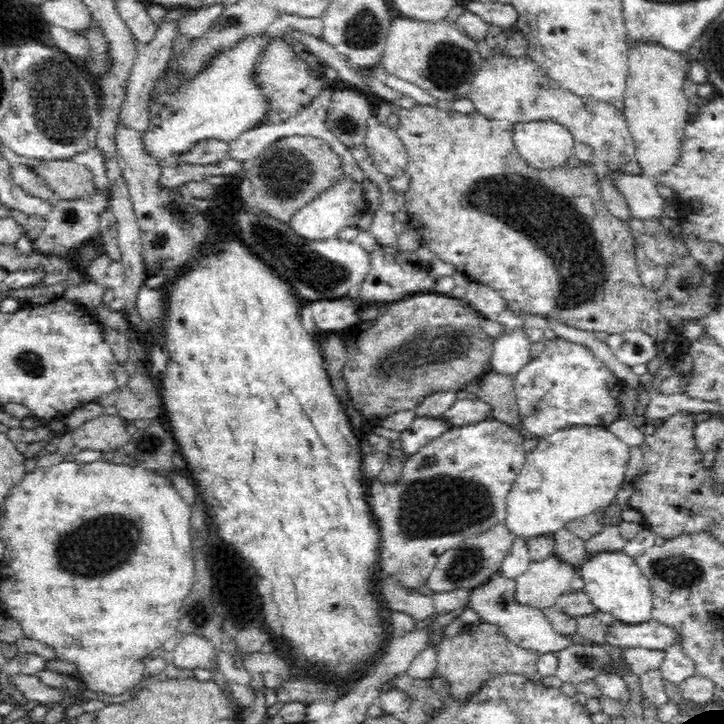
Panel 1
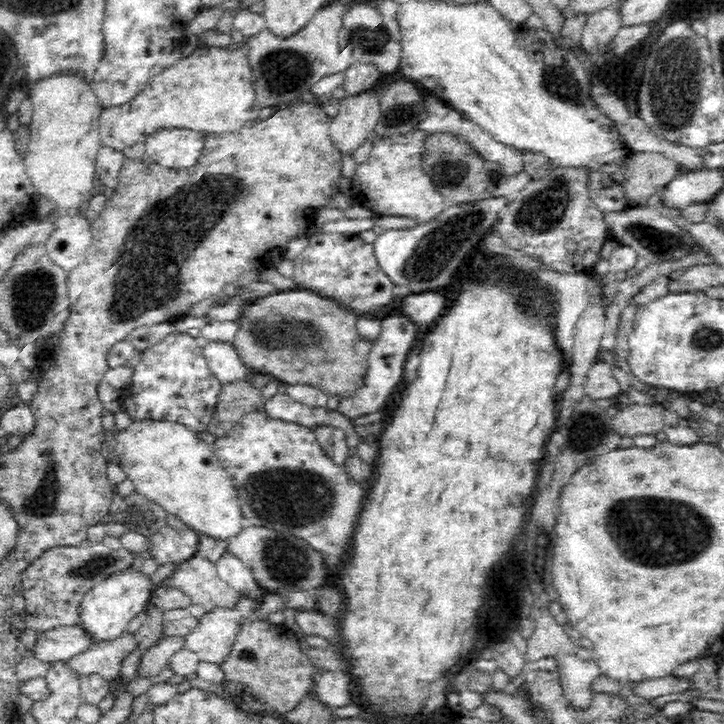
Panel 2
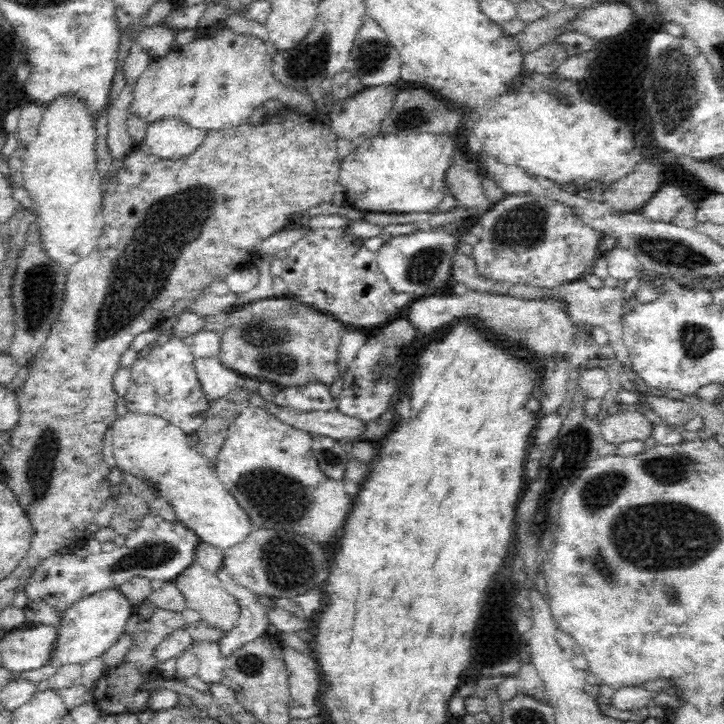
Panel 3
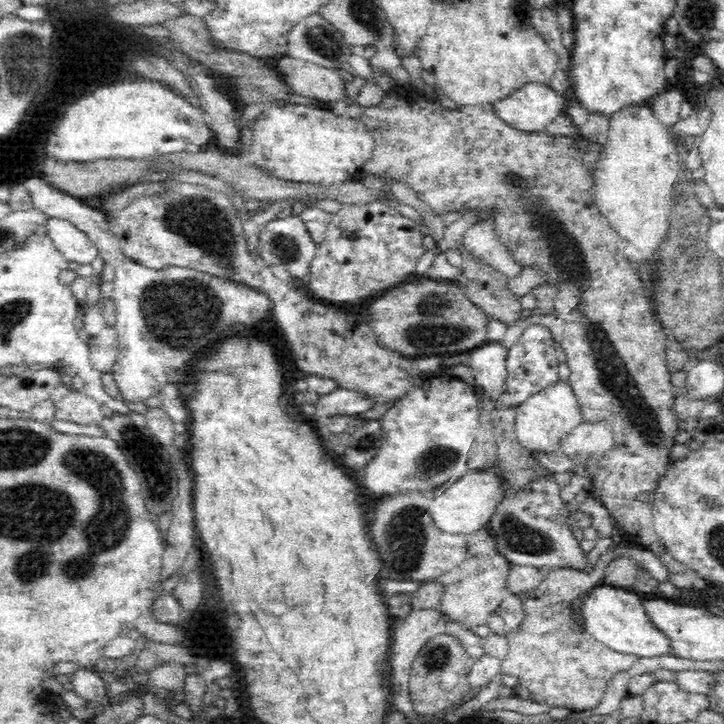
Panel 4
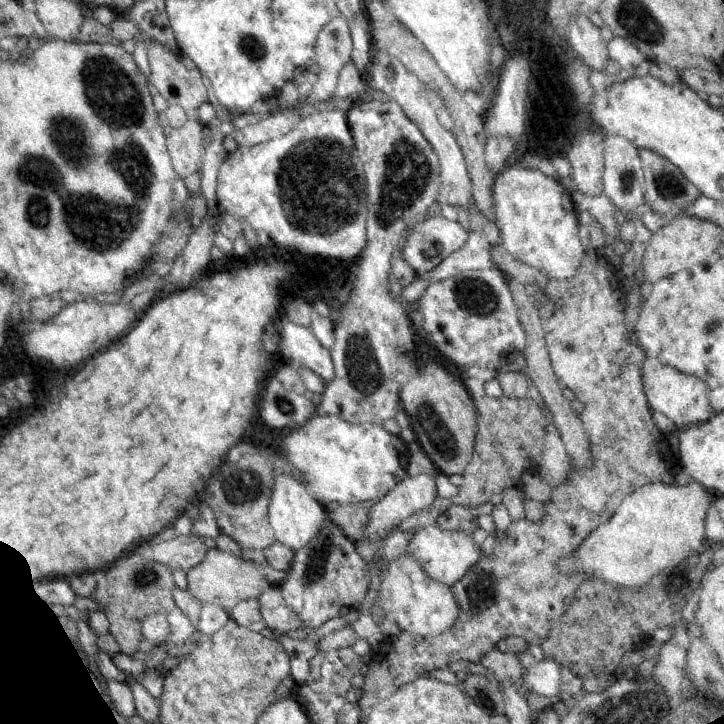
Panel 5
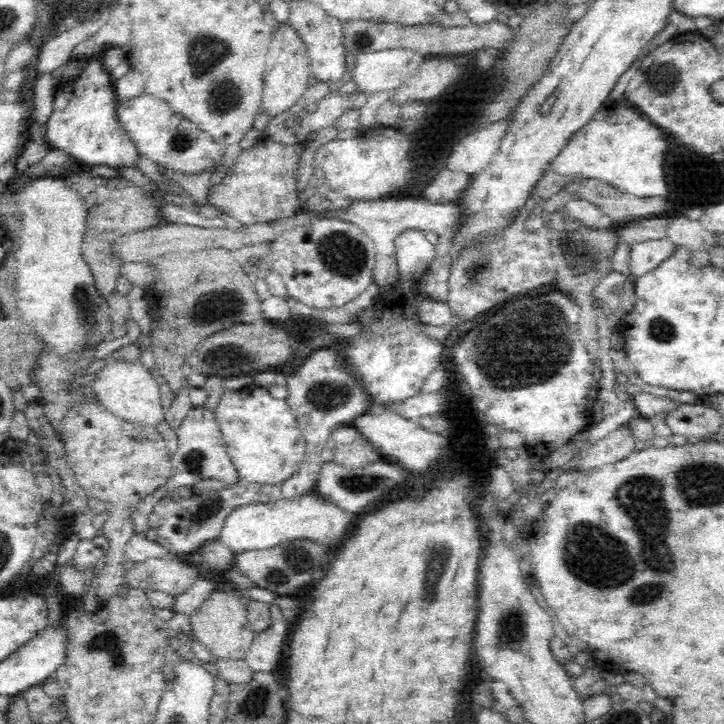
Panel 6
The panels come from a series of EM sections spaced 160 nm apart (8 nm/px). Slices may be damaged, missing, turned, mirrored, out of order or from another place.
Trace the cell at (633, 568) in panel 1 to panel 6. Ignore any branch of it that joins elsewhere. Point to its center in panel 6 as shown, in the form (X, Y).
(30, 666)

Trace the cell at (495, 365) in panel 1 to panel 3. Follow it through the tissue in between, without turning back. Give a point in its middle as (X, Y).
(216, 381)

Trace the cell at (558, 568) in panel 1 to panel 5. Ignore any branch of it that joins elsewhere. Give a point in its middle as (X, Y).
(223, 579)

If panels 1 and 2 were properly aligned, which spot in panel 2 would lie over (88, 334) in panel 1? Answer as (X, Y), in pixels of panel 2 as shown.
(649, 318)

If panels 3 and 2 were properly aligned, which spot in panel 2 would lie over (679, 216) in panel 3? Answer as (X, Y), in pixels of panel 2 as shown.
(684, 211)

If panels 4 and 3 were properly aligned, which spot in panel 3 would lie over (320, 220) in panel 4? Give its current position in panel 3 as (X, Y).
(377, 244)

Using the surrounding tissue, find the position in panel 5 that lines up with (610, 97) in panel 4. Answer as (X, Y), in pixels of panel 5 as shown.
(719, 457)

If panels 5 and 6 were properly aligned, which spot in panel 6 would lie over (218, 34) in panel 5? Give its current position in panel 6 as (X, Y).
(700, 353)

